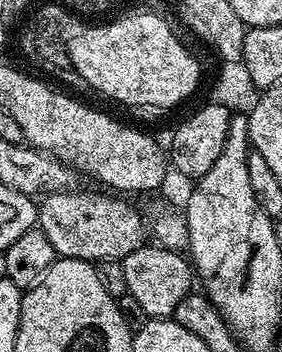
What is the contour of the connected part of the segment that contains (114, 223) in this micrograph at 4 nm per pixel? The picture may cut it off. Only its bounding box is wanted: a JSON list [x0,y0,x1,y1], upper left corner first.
[37,189,143,264]

